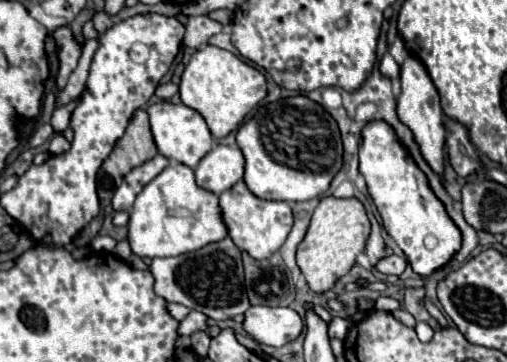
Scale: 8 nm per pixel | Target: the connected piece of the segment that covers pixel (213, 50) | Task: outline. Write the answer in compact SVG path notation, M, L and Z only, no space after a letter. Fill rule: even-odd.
M209 44L199 48L191 56L179 82L181 102L205 118L213 138L223 138L229 132L237 130L243 118L251 112L251 108L259 100L265 98L265 94L267 94L267 82L259 70L245 64L235 54Z

